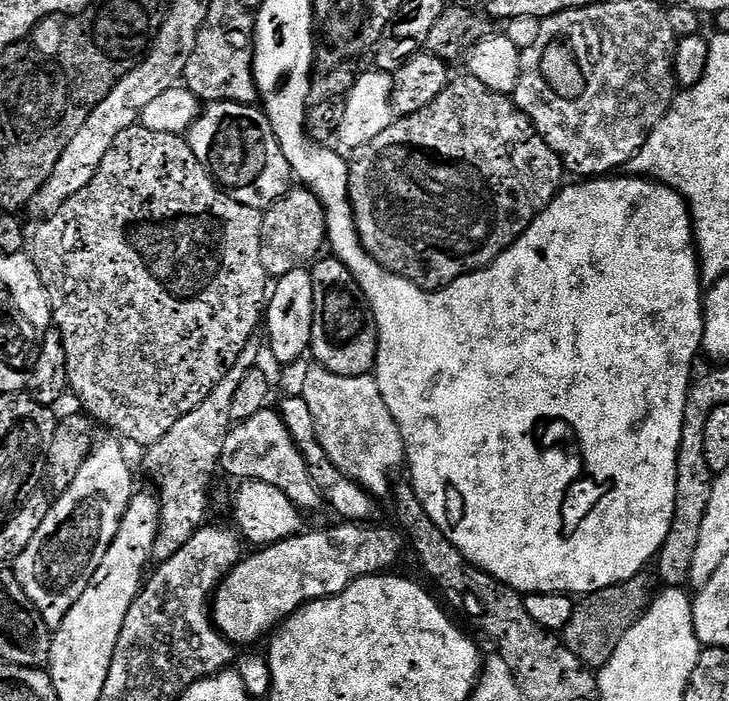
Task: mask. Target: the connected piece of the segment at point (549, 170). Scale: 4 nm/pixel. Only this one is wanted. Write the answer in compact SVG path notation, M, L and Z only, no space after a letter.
M465 75L464 80L453 79L428 108L418 110L418 114L393 119L392 124L383 130L351 157L348 165L348 198L352 201L352 216L356 219L356 232L360 235L360 245L375 258L387 272L395 276L404 276L412 284L426 292L436 292L454 283L458 278L469 276L471 272L480 272L489 268L511 244L531 226L532 220L547 206L562 187L560 179L566 176L559 156L548 149L544 137L539 135L527 116L519 107L511 104L507 95L491 92L482 82L473 76Z

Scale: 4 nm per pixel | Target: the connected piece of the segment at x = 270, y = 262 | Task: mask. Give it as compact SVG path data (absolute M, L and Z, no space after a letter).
M303 186L293 187L264 212L260 235L262 266L268 271L269 277L279 278L311 265L321 255L320 247L325 247L327 234L328 223L320 199Z

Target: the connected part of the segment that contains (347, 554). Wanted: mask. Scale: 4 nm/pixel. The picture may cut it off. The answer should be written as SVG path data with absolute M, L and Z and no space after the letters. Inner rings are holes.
M340 522L337 523L337 528L326 528L322 532L308 532L309 530L303 531L299 536L291 536L288 540L279 540L277 544L270 544L261 547L253 556L245 555L241 559L240 563L220 581L219 588L214 593L214 599L210 604L210 611L212 619L216 625L216 629L219 630L221 636L225 640L231 642L233 645L239 646L239 644L252 644L255 640L260 640L264 635L267 637L273 630L279 629L280 625L288 619L289 616L293 616L298 609L304 607L305 604L310 603L311 600L325 600L331 596L337 596L342 594L348 589L348 586L354 583L356 580L361 580L367 576L379 576L387 573L400 560L400 555L403 554L404 548L406 552L406 540L403 535L395 527L392 528L368 528L372 526L365 526L360 522Z

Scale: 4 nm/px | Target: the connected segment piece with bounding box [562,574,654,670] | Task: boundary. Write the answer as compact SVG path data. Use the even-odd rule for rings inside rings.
M648 574L635 576L606 590L588 593L577 603L574 614L570 614L570 622L566 622L562 633L562 642L587 668L604 668L614 650L618 650L618 642L622 642L624 635L647 612L653 595L652 580Z

